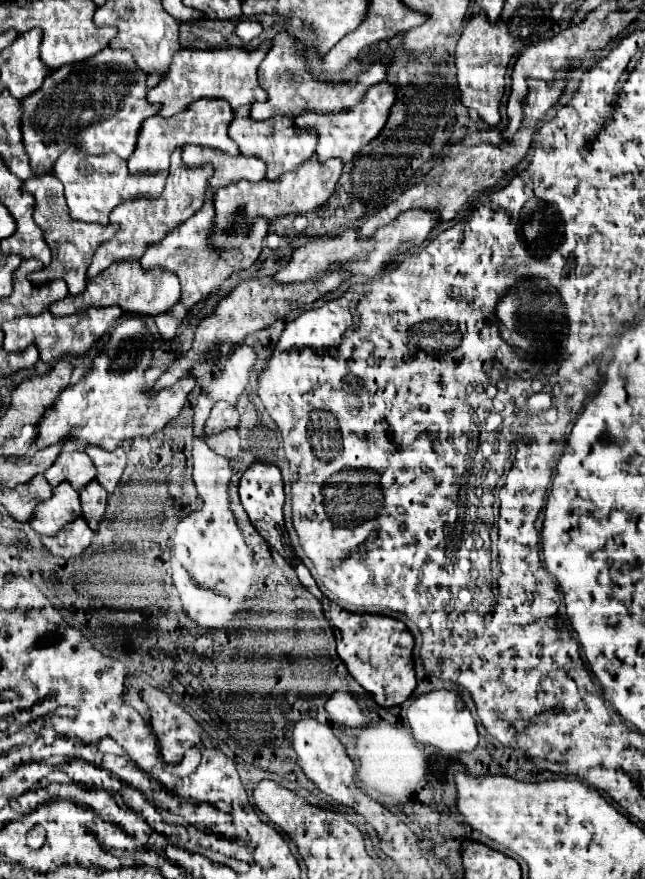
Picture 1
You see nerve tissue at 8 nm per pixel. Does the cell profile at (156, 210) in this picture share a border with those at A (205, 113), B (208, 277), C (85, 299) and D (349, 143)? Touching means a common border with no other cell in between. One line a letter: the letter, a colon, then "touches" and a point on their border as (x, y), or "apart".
A: touches (170, 156)
B: touches (176, 225)
C: touches (112, 264)
D: apart

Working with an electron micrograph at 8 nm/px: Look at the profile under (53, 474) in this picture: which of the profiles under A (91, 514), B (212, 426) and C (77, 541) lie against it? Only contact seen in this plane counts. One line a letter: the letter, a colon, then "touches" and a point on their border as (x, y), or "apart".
A: touches (87, 484)
B: apart
C: apart

